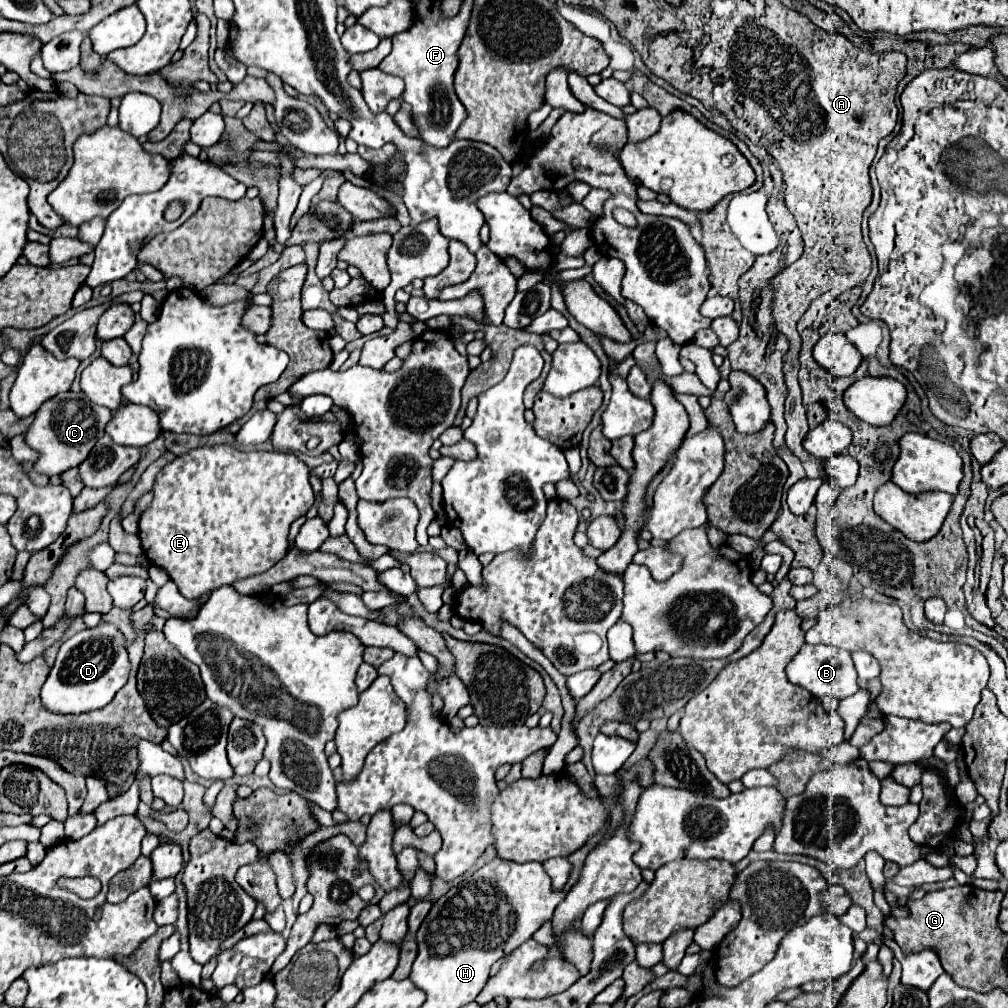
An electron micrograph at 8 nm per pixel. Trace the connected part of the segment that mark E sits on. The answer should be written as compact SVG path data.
M220 444L176 456L156 474L152 486L154 500L140 516L138 536L142 550L150 564L166 568L180 594L190 600L224 584L262 574L288 554L290 524L314 504L308 476L310 468L298 456L286 452L240 452L228 444Z

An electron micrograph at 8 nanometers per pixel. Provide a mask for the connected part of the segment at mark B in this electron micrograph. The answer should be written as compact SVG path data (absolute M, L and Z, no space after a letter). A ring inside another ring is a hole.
M802 646L794 660L786 666L786 676L790 682L806 688L814 696L834 696L838 700L856 694L858 676L854 672L852 658L846 650L836 650L830 646Z

